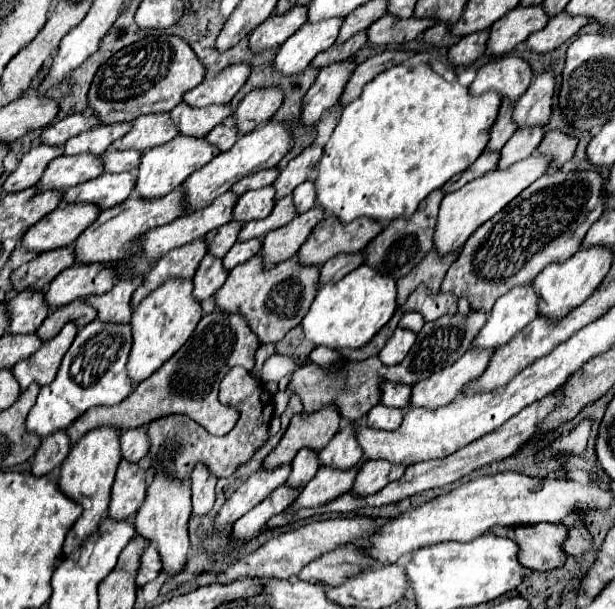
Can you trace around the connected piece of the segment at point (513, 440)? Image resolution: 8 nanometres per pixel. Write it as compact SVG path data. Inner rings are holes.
M557 388L555 392L547 394L545 398L525 406L519 414L515 414L511 420L507 420L505 424L501 424L497 430L493 430L491 434L485 434L481 436L479 440L467 444L465 448L457 450L455 454L447 456L447 458L439 458L439 460L427 460L427 462L415 462L411 466L407 466L405 474L399 478L399 480L393 480L389 482L383 490L379 490L377 494L373 496L365 496L365 498L355 498L351 496L349 492L339 496L337 500L329 502L327 506L321 506L317 510L305 510L305 512L295 512L295 514L277 514L273 516L269 522L267 522L267 528L277 528L277 526L285 526L285 524L291 524L291 522L299 522L299 520L305 520L313 514L325 514L325 512L339 512L339 514L347 514L347 512L353 512L353 510L359 510L363 506L383 506L383 504L391 504L391 502L399 502L399 500L405 500L417 492L423 492L423 490L429 490L429 488L437 488L437 486L447 486L449 482L455 482L459 480L461 476L489 464L489 462L495 462L495 460L503 460L507 456L511 456L513 452L517 452L519 446L523 446L533 434L535 434L535 428L539 422L543 422L559 404L563 402L563 392L561 388Z

